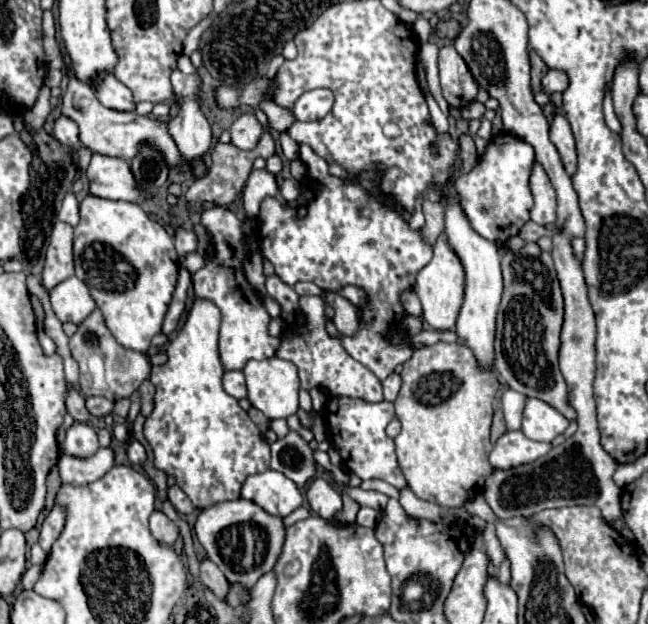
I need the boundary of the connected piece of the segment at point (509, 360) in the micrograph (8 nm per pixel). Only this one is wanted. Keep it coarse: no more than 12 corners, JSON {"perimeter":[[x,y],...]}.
{"perimeter":[[502,256],[494,368],[568,420],[552,256]]}

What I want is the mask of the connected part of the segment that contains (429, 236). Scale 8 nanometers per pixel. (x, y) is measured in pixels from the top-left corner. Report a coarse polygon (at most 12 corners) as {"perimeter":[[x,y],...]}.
{"perimeter":[[422,204],[426,224],[420,230],[434,246],[444,230],[444,204]]}

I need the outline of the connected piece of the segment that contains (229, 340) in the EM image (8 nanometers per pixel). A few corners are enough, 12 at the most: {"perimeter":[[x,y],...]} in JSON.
{"perimeter":[[226,208],[204,210],[214,242],[196,296],[222,312],[220,360],[242,370],[274,356],[270,316],[244,276],[244,232]]}

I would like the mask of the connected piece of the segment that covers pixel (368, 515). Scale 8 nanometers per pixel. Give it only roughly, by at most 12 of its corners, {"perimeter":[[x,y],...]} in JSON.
{"perimeter":[[360,508],[356,522],[374,528],[380,512],[374,508]]}

